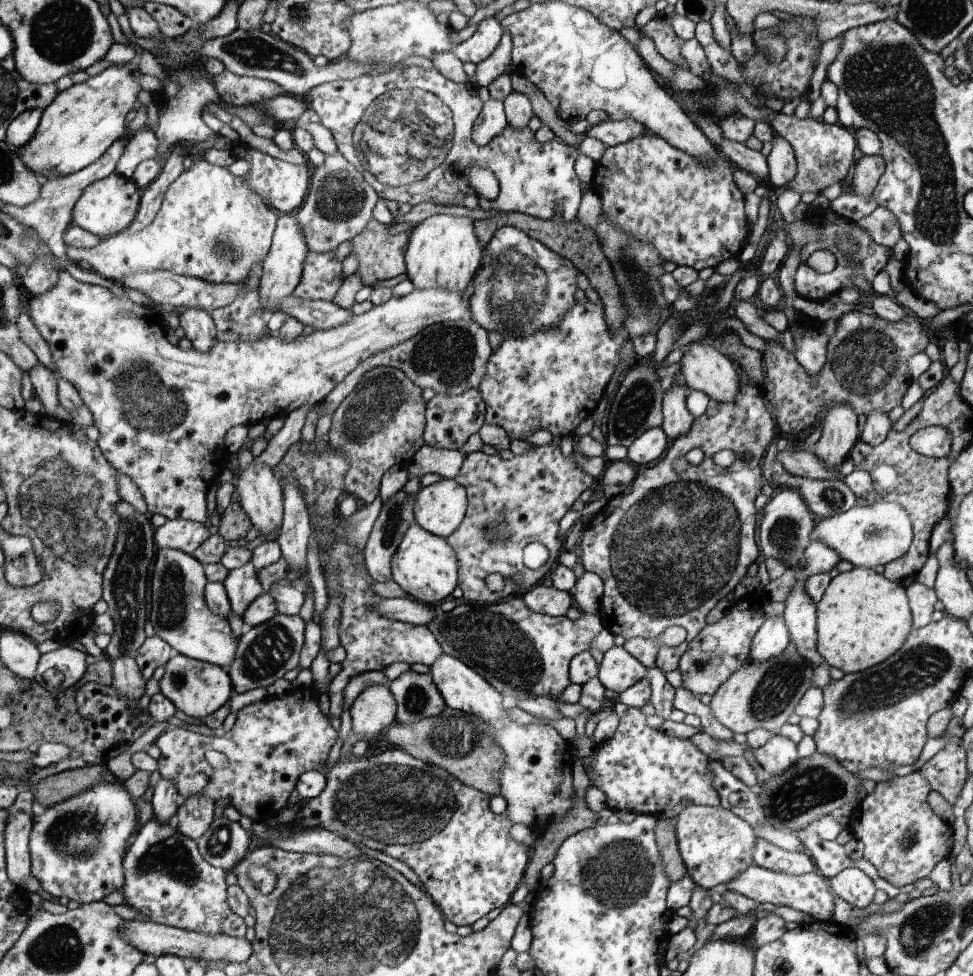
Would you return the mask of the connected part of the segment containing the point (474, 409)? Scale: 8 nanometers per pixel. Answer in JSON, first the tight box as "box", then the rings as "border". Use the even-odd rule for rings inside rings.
{"box":[423,390,485,451],"border":[[[468,390],[460,396],[435,396],[426,404],[426,430],[423,441],[435,449],[460,451],[466,441],[484,424],[485,402],[479,390]]]}

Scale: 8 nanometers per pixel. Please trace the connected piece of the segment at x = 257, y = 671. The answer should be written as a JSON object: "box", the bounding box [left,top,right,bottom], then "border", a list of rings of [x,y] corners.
{"box":[228,613,304,693],"border":[[[277,613],[274,618],[264,624],[252,627],[247,633],[241,635],[236,648],[236,658],[228,666],[232,686],[237,693],[248,692],[254,688],[267,688],[286,672],[298,666],[304,644],[304,620],[299,615],[288,616]]]}

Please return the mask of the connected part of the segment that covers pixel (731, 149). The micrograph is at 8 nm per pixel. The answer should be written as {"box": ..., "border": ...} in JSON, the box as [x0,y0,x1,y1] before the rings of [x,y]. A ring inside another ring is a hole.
{"box":[718,137,769,183],"border":[[[724,137],[718,144],[720,155],[734,164],[734,167],[742,168],[746,172],[756,175],[761,183],[768,183],[769,168],[766,157],[761,152],[748,148],[742,142],[734,142]]]}

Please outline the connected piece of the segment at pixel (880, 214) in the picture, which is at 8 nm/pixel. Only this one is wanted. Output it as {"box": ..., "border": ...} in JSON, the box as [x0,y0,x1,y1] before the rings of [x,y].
{"box":[857,206,903,248],"border":[[[878,206],[871,214],[857,222],[876,244],[893,248],[903,238],[900,222],[888,208]]]}

